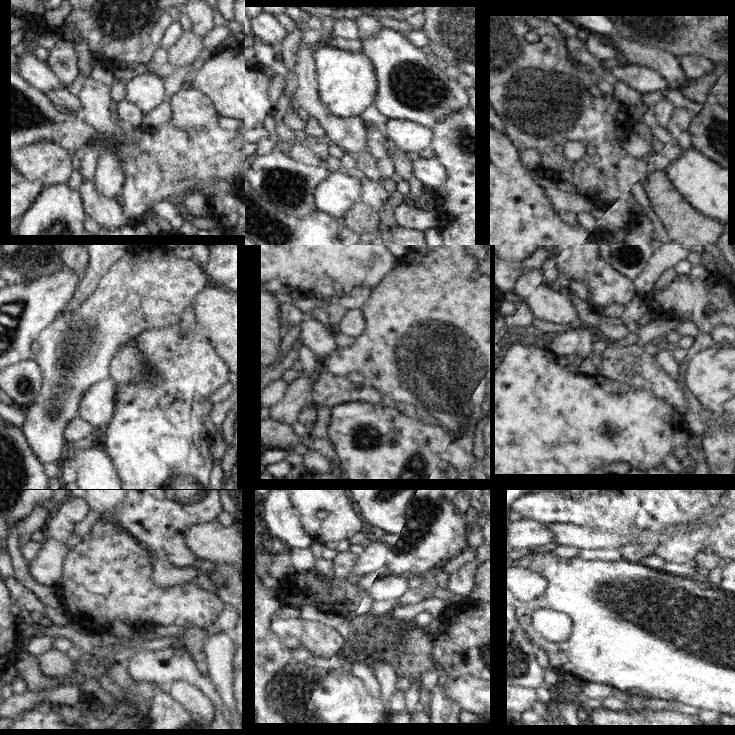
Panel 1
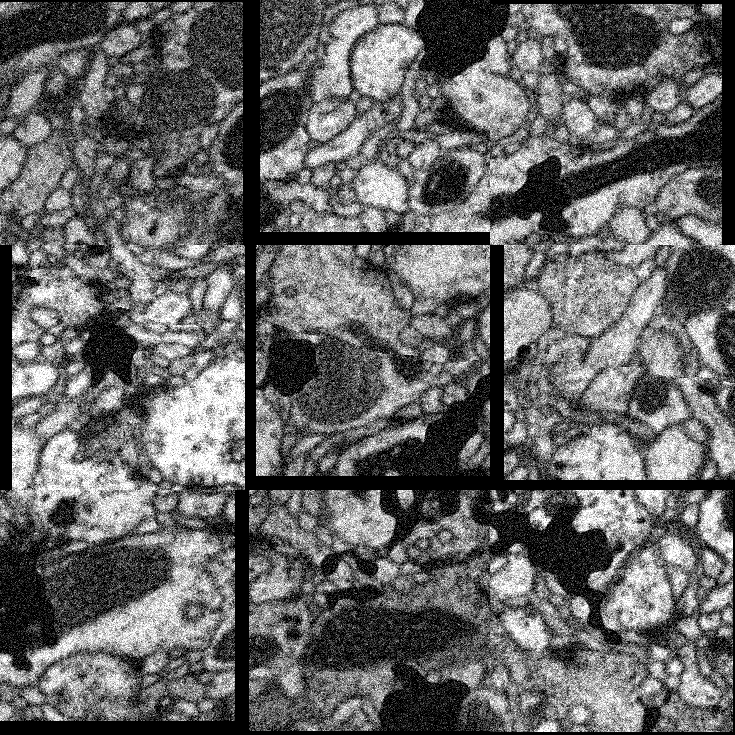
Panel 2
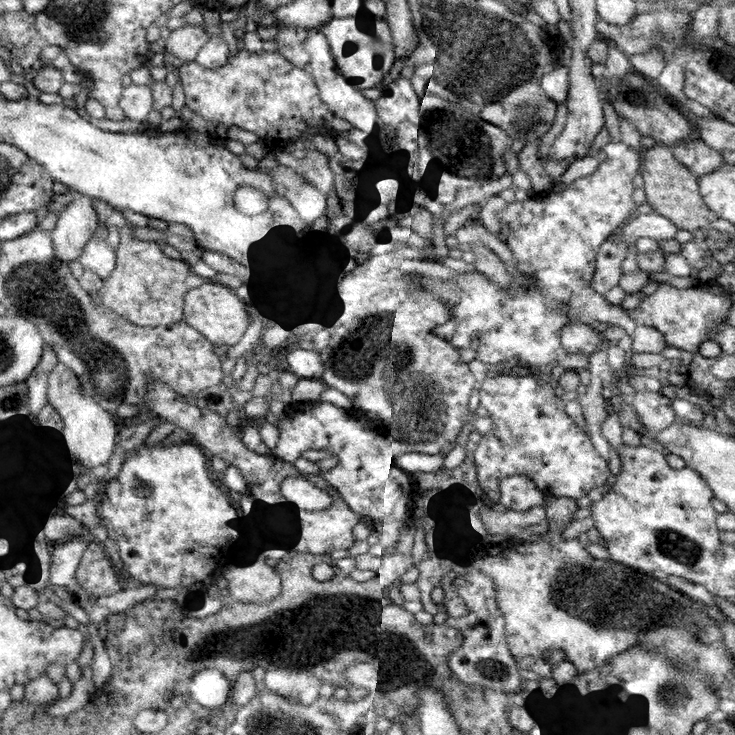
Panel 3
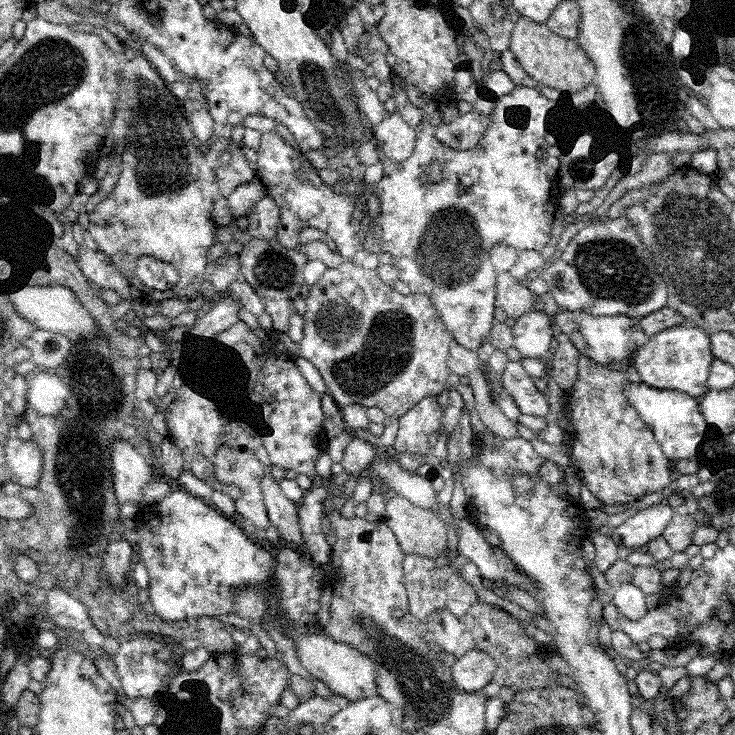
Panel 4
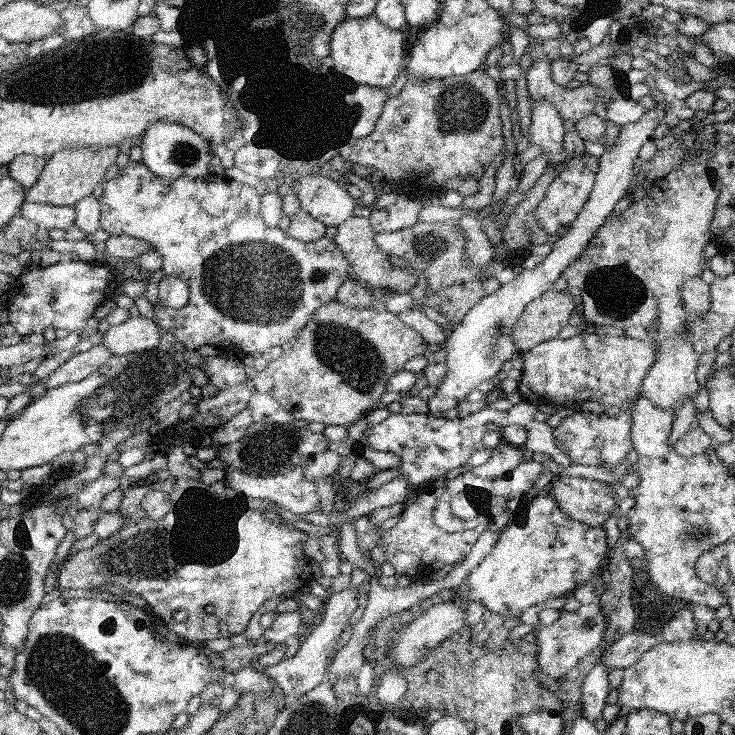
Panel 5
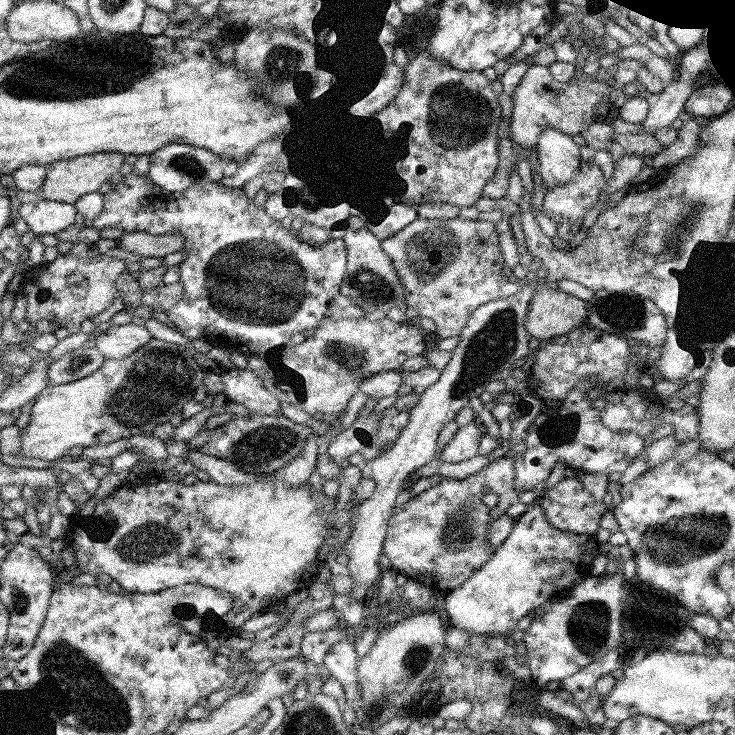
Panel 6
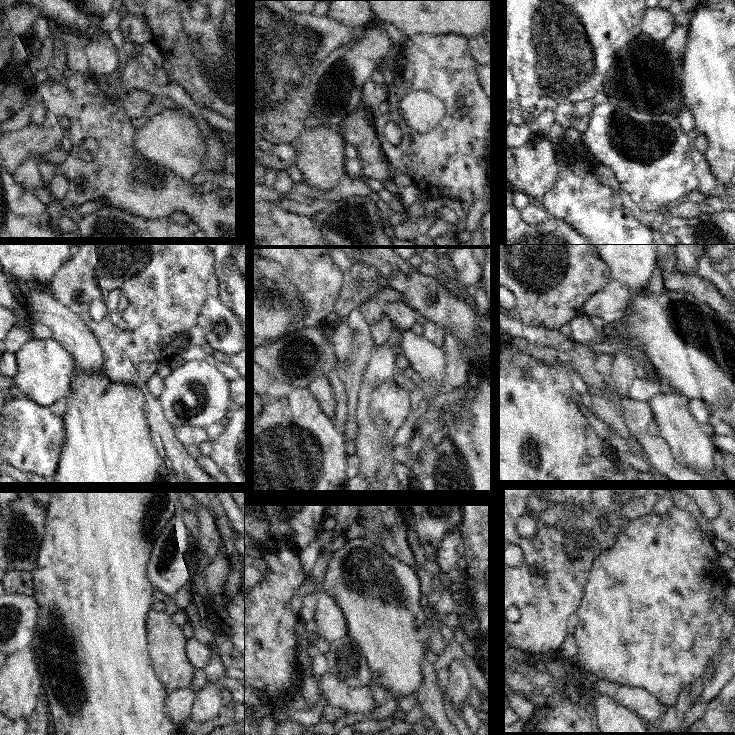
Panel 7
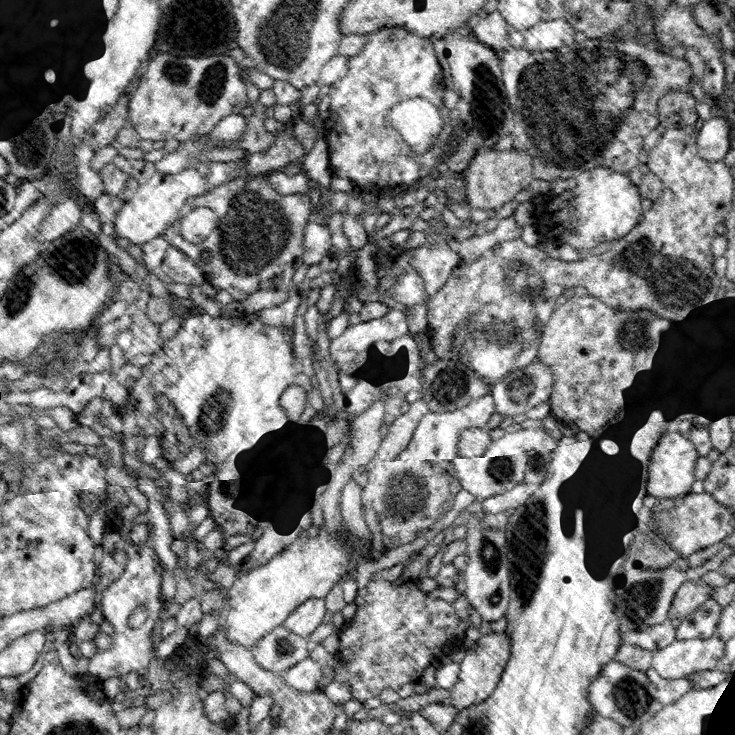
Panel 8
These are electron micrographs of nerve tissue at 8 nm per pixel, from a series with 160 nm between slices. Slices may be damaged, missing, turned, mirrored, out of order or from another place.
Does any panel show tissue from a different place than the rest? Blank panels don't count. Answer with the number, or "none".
none

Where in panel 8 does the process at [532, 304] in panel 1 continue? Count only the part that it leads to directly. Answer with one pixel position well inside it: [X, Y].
[303, 620]

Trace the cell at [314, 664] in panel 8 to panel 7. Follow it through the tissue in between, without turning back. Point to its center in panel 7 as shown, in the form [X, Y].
[346, 698]

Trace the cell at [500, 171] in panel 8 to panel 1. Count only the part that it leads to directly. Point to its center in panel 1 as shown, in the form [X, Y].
[229, 325]

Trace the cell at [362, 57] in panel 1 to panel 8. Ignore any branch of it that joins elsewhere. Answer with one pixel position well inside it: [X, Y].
[671, 469]

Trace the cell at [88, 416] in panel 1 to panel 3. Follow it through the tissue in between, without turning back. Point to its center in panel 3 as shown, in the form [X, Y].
[113, 360]

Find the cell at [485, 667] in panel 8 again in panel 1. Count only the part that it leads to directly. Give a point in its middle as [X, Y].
[689, 229]

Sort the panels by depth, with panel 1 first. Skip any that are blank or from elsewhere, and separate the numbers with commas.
1, 2, 3, 4, 5, 6, 7, 8

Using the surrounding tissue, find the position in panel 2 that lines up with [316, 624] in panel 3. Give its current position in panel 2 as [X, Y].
[434, 637]

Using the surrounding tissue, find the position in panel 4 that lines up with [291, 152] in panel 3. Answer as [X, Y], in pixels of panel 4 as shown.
[570, 438]

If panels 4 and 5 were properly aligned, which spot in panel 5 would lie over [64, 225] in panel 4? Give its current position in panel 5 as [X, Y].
[214, 666]

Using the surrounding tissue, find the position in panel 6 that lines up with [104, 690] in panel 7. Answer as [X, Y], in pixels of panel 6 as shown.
[52, 110]

